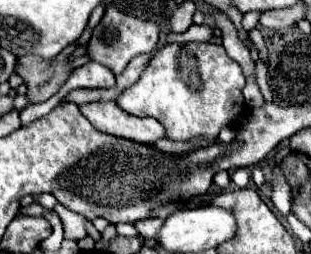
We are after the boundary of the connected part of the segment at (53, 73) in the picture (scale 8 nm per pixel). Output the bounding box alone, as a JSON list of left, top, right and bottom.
[16,56,72,104]

